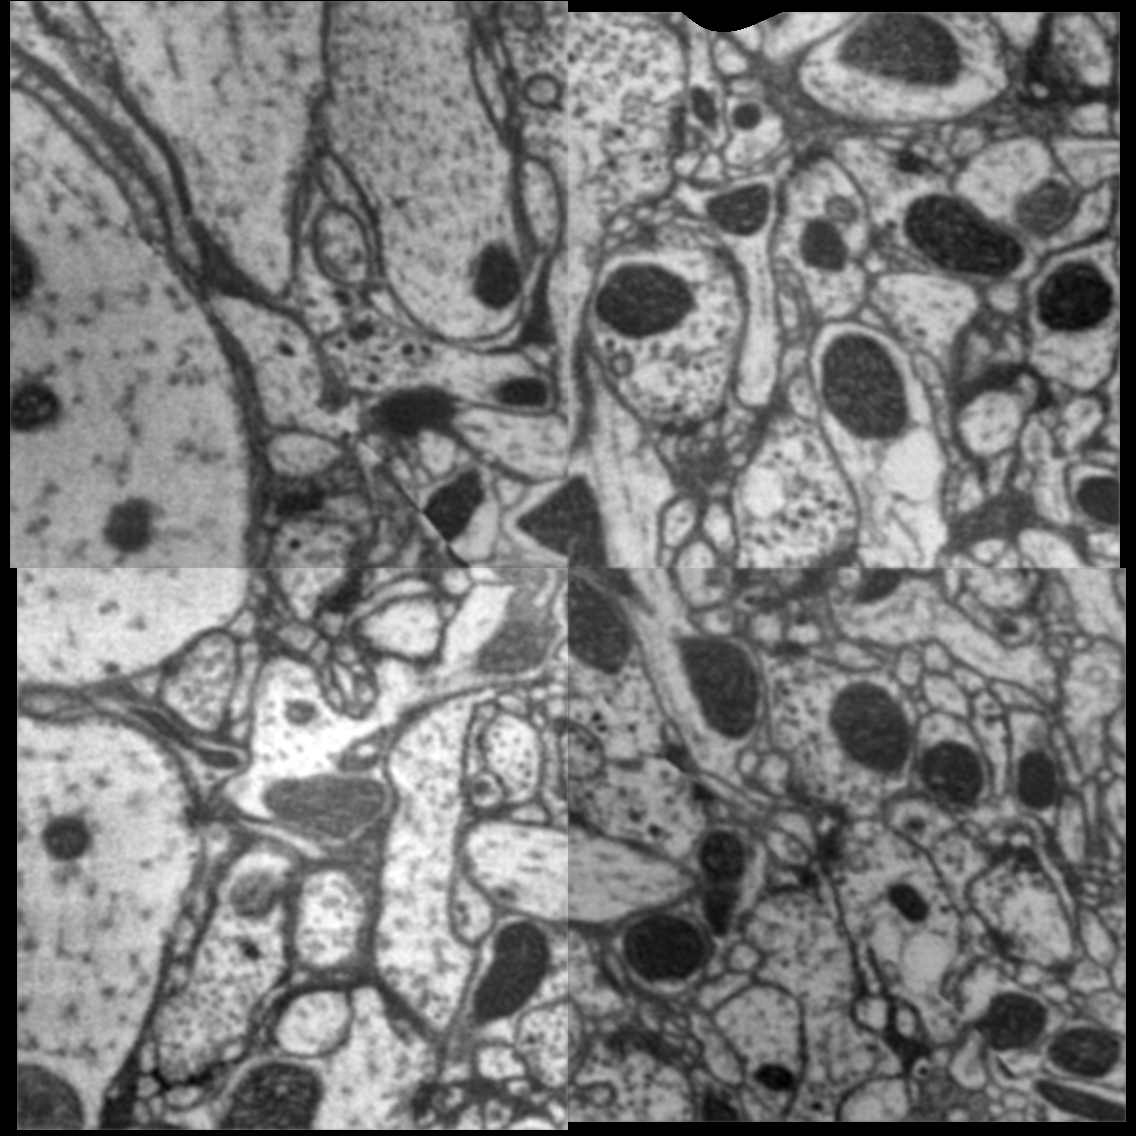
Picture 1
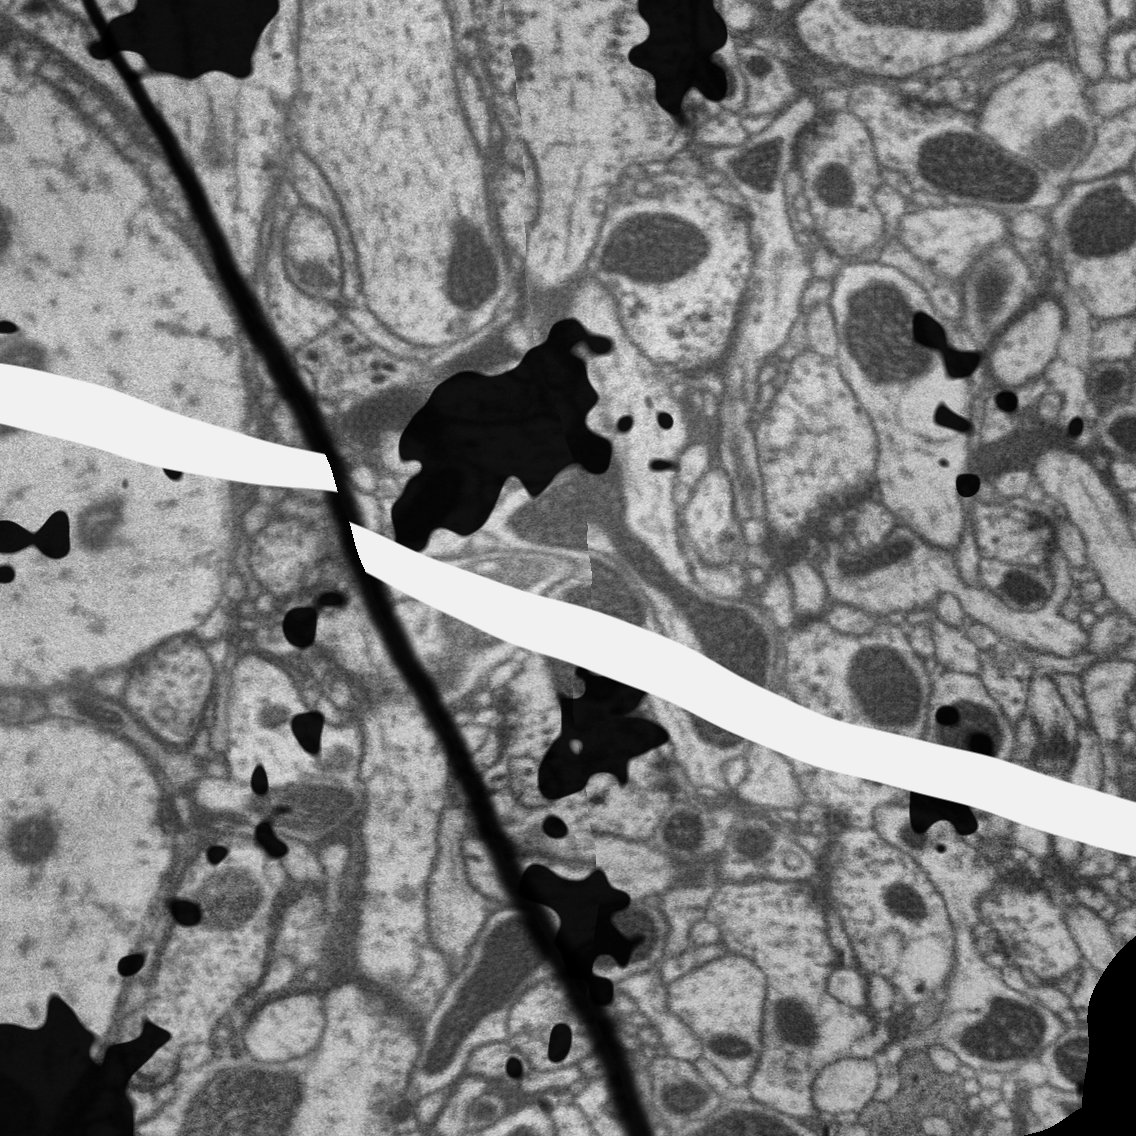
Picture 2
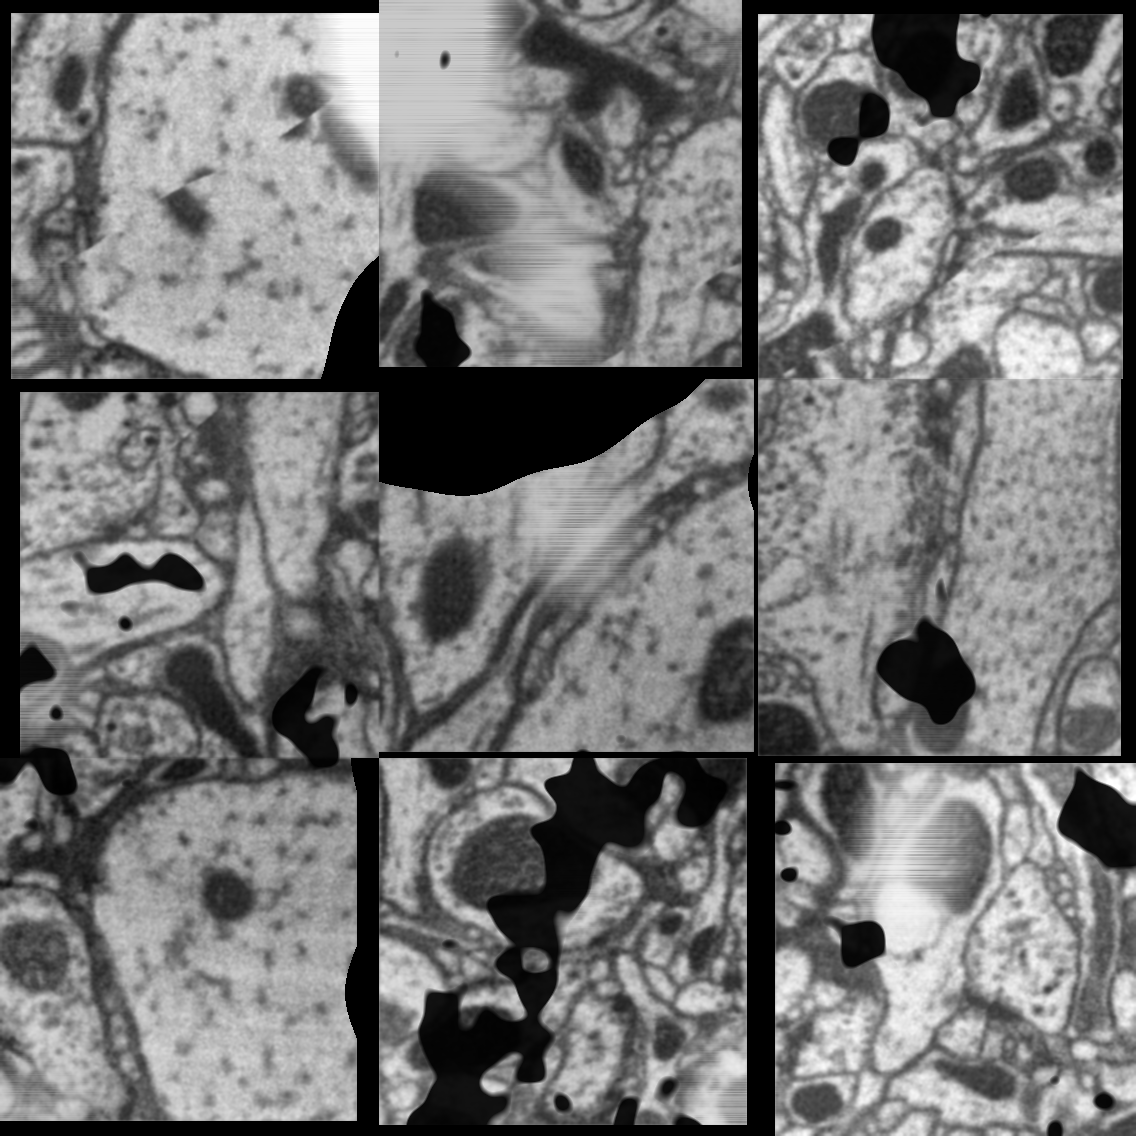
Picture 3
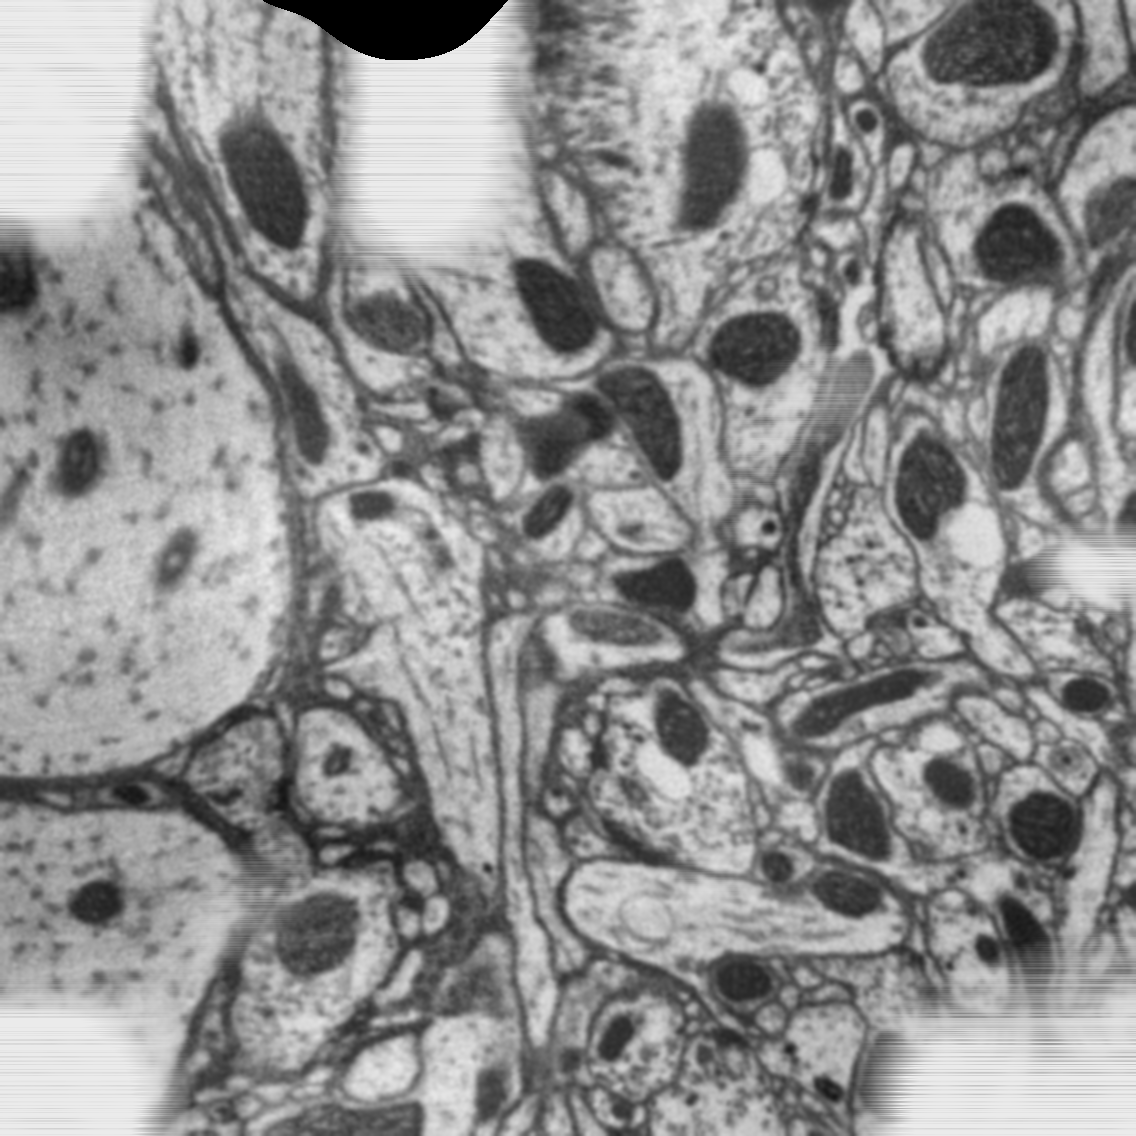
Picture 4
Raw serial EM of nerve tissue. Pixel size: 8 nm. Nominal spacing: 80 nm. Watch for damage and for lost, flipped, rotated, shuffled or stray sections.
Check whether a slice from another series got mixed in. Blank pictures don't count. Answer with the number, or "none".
none

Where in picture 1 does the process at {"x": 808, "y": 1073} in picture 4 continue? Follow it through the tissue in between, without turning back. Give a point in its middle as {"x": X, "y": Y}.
{"x": 764, "y": 1026}

